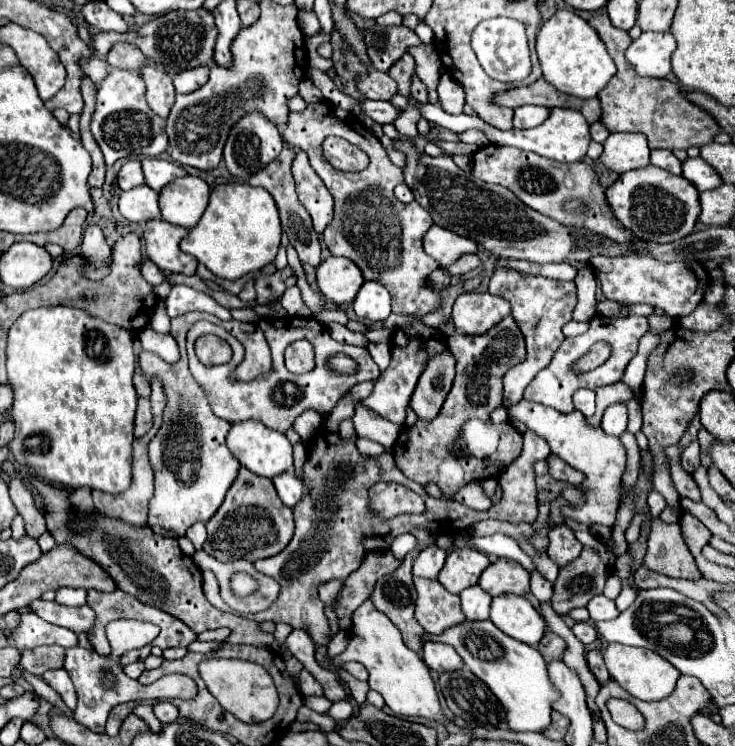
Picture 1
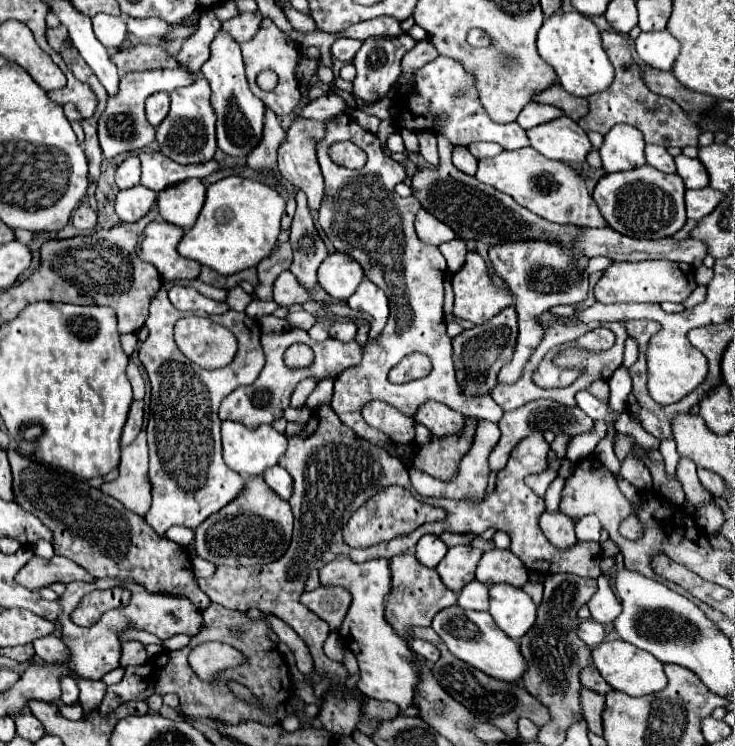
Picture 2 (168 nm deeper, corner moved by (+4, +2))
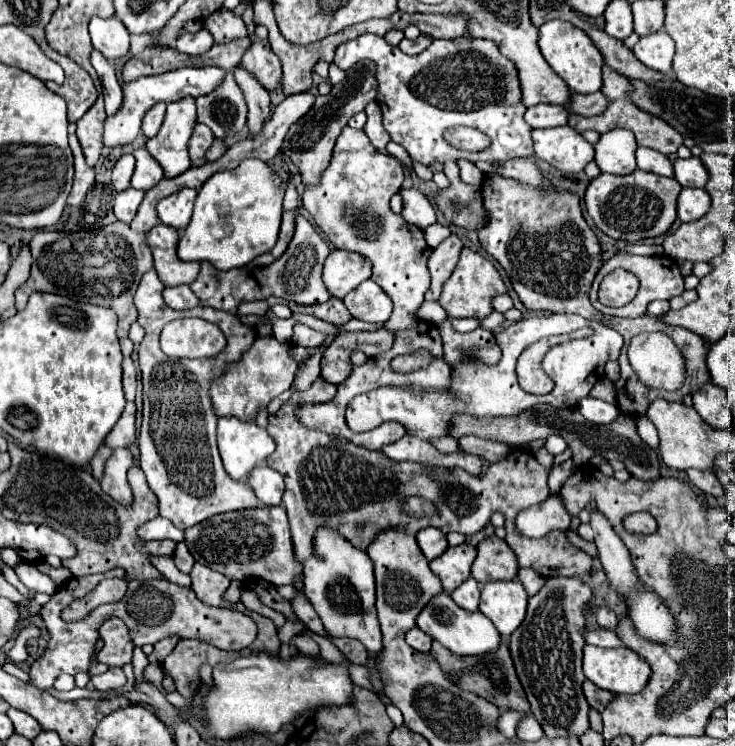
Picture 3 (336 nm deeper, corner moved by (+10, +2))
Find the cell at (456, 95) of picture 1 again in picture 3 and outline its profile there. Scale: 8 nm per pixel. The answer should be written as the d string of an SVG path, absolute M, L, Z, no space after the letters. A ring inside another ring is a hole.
M456 162L444 164L444 174L450 180L450 188L440 190L436 204L448 222L464 228L478 228L486 222L486 214L482 212L482 194L478 192L478 186L464 184L458 170L460 168Z

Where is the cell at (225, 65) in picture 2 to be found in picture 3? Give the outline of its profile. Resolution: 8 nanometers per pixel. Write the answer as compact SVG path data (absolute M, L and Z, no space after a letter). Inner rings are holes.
M232 70L226 72L226 80L222 82L222 88L218 88L218 92L212 92L210 96L200 96L196 100L196 108L198 108L198 122L206 124L216 138L232 142L234 138L242 140L246 134L246 102L242 96L242 90L234 84L234 76Z

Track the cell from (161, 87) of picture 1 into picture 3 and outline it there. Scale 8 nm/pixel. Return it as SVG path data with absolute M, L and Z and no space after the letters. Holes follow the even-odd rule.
M156 104L154 108L150 108L150 112L142 120L142 132L146 138L152 138L158 134L164 122L164 114L166 114L166 104Z

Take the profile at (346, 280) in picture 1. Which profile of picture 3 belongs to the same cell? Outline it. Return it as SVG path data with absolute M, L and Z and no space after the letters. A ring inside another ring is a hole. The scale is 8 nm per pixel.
M334 250L324 264L324 280L326 288L332 296L344 298L352 292L360 282L372 276L372 262L356 252Z

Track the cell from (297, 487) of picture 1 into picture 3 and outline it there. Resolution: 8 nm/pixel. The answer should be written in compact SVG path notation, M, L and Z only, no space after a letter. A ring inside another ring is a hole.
M266 464L256 466L250 472L250 486L254 488L258 500L262 506L280 506L282 504L282 492L284 492L284 480L276 470L270 470Z

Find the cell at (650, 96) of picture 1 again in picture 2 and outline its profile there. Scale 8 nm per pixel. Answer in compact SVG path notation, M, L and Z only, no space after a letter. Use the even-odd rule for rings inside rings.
M602 32L602 46L614 66L614 82L610 84L610 88L606 88L600 94L592 94L588 96L588 104L590 104L590 112L580 118L580 126L582 130L590 132L600 132L606 134L612 126L616 124L630 124L634 128L638 128L644 134L644 142L646 144L660 144L664 148L670 146L698 146L698 136L700 136L700 128L696 122L690 120L690 116L670 98L666 96L658 96L654 92L650 92L646 88L646 82L642 78L640 68L636 66L634 58L632 58L632 50L630 50L630 36L620 34L620 32ZM610 126L610 128L606 128Z

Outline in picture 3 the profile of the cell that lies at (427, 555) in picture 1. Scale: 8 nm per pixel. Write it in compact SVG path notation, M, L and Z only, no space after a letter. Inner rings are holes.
M422 528L416 534L416 538L418 538L418 544L420 544L420 548L422 548L422 552L426 554L428 560L438 558L448 548L446 534L438 528Z

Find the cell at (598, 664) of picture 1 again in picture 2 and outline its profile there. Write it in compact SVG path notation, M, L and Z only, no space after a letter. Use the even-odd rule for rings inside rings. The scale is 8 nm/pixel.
M588 664L588 668L582 668L580 672L580 680L582 680L582 686L594 690L594 692L600 692L600 694L606 694L610 692L612 688L604 682L604 678L600 676L600 672L596 670L594 664Z

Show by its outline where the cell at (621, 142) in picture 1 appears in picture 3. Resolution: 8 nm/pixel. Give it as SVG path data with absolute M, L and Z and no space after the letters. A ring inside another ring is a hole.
M610 130L596 142L596 164L600 172L626 176L636 170L636 138L630 130Z

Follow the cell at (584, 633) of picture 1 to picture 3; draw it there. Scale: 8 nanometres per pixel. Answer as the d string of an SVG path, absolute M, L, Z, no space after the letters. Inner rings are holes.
M588 628L584 638L586 638L586 644L592 644L592 646L602 646L602 648L620 648L620 646L624 646L622 640L616 636L616 632L604 630L604 628Z

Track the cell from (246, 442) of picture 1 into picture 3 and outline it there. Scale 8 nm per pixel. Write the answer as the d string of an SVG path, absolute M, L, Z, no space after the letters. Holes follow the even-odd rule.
M234 416L218 420L218 450L230 478L246 482L250 470L262 464L274 448L270 434L254 422L242 422Z

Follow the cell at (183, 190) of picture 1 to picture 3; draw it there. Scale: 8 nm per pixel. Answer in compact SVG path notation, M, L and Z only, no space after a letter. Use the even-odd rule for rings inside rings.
M184 188L164 200L158 202L158 218L162 224L172 226L176 230L184 230L190 224L192 208L196 200L196 190Z

